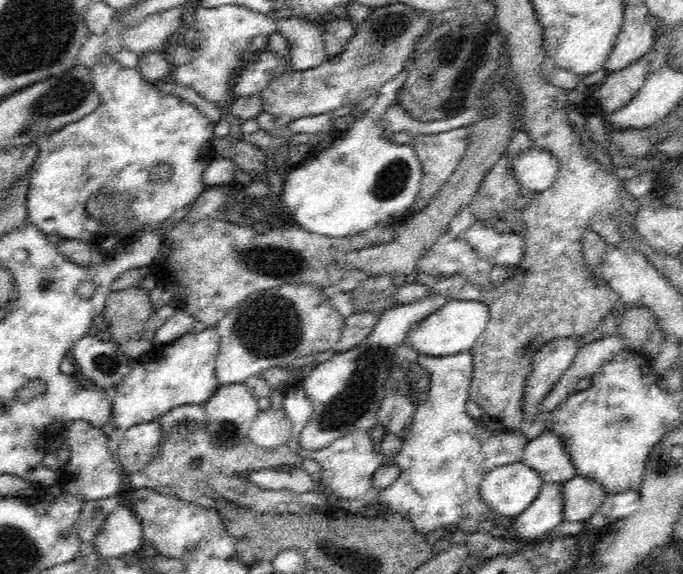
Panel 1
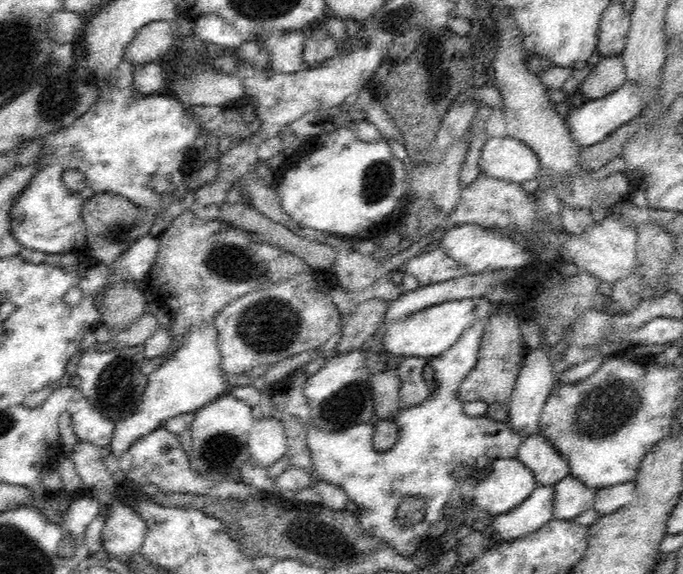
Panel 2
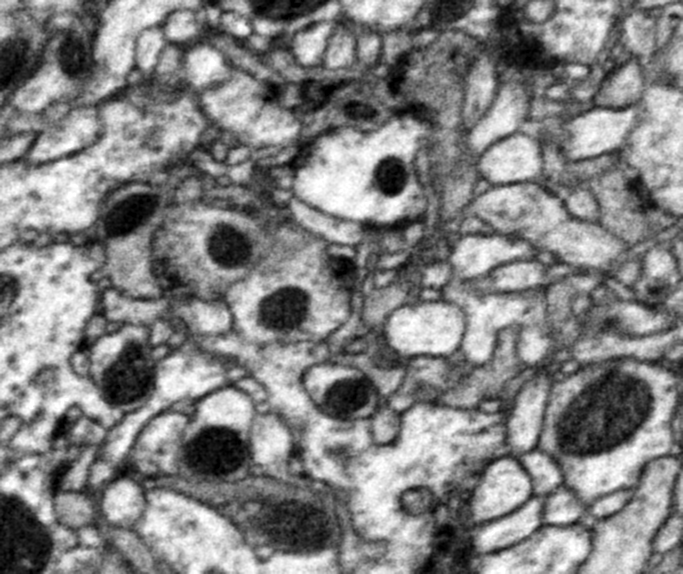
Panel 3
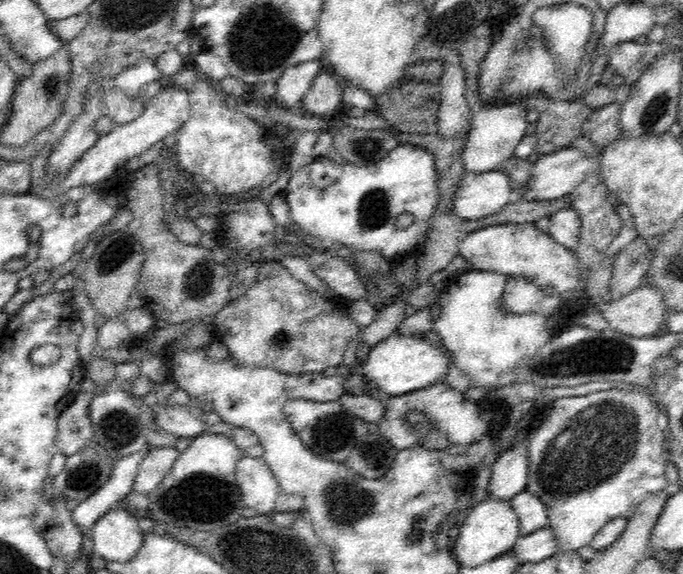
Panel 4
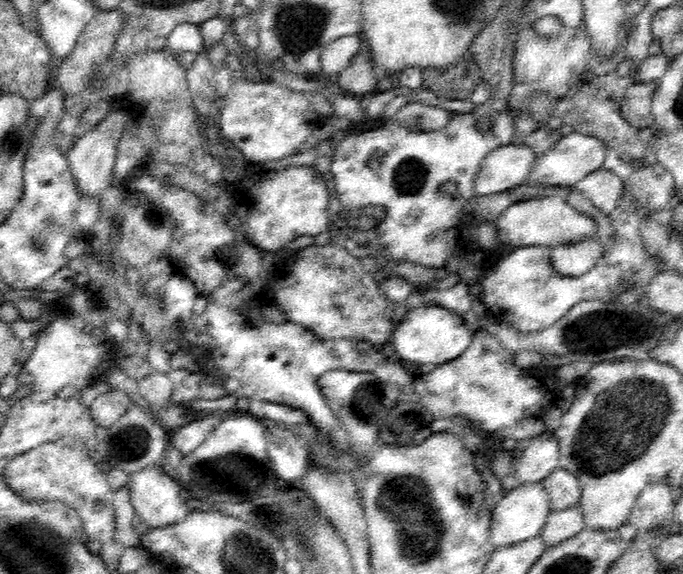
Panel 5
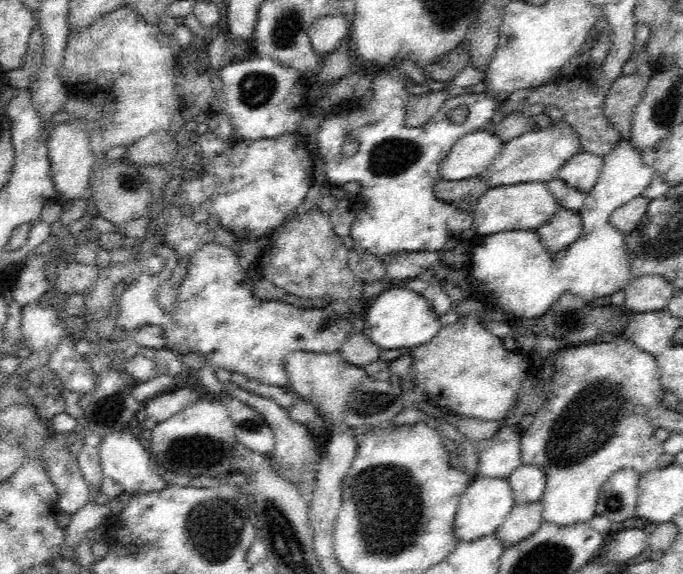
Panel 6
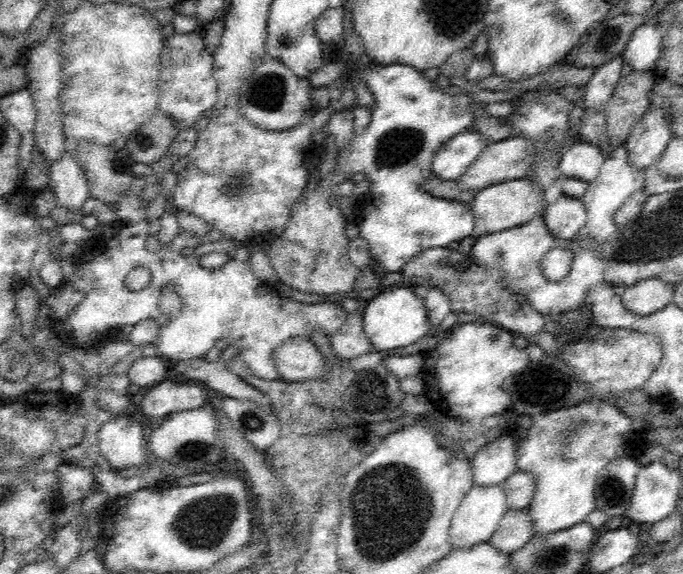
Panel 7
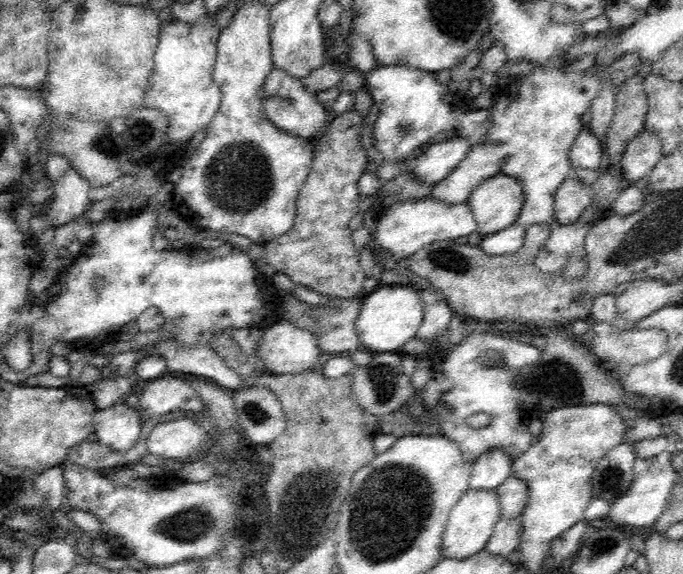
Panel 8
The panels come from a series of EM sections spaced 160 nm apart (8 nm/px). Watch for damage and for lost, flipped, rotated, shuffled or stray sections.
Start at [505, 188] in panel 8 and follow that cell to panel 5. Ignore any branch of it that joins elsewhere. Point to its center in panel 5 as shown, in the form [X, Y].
[538, 222]

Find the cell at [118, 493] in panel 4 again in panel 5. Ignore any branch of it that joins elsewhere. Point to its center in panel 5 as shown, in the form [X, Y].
[126, 536]

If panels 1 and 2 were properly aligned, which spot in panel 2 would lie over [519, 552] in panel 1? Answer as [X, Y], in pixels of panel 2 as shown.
[521, 549]

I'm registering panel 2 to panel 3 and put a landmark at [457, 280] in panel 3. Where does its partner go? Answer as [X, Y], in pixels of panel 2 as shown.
[448, 279]

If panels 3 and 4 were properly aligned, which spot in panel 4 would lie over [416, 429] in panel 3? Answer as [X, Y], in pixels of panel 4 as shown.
[406, 468]

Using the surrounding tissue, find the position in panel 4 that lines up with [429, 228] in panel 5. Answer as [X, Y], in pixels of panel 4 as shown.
[391, 253]

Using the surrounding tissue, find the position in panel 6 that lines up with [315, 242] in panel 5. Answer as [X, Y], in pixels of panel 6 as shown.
[293, 224]

